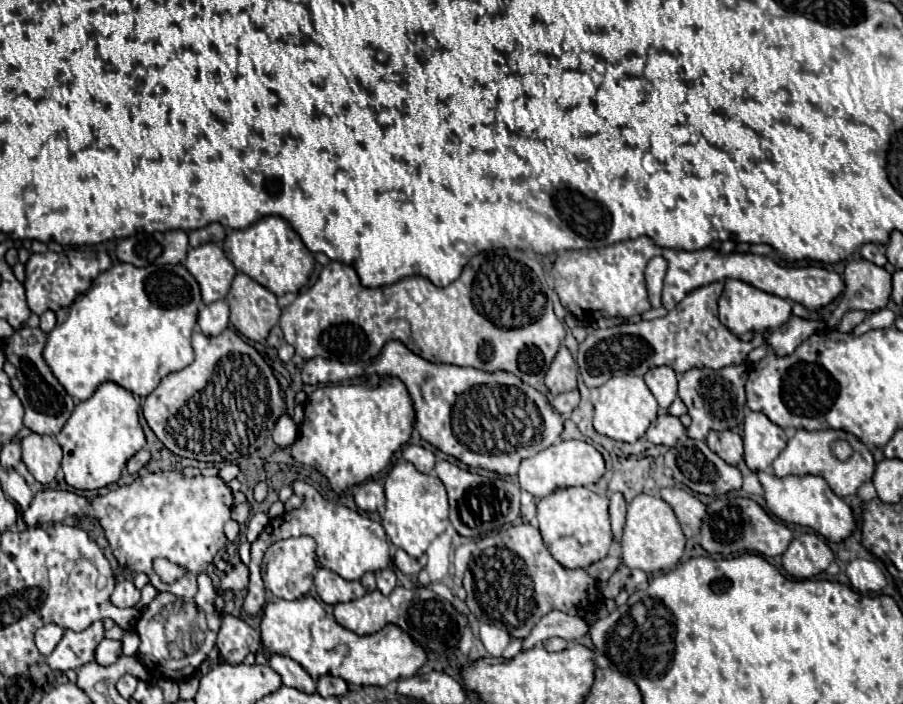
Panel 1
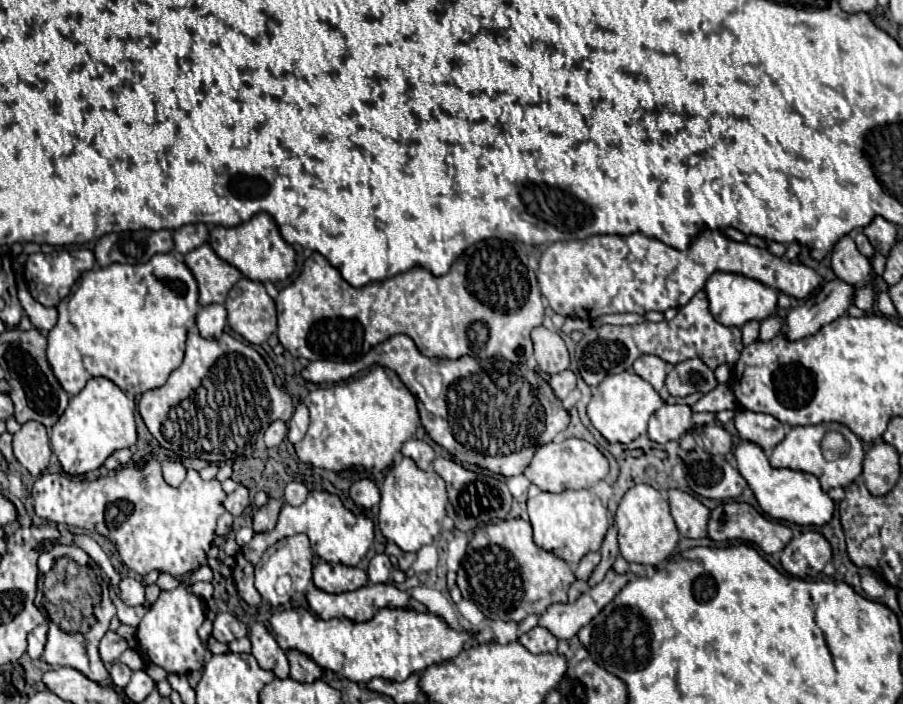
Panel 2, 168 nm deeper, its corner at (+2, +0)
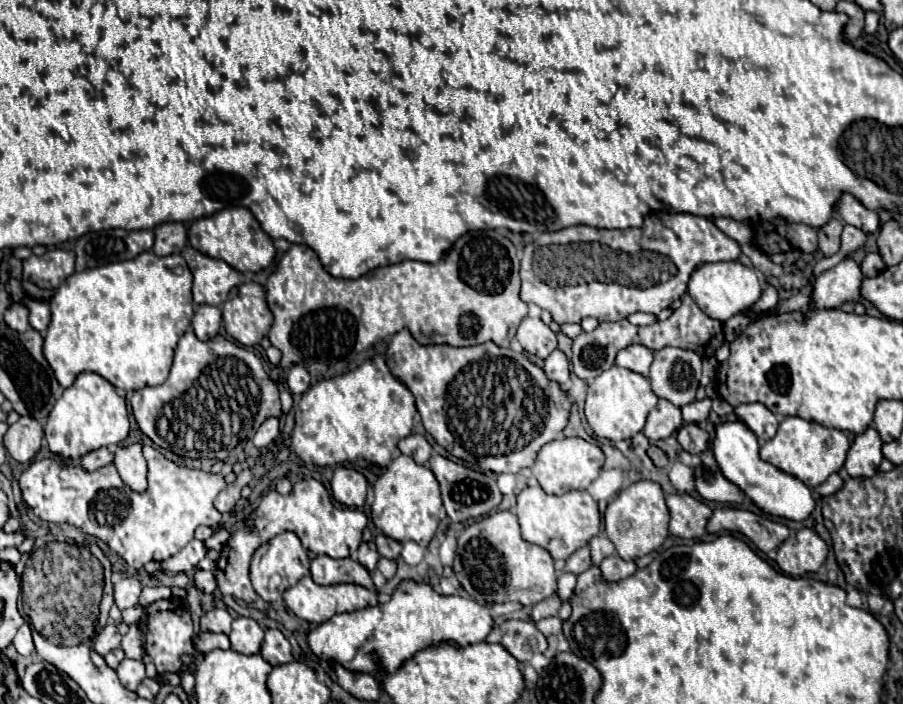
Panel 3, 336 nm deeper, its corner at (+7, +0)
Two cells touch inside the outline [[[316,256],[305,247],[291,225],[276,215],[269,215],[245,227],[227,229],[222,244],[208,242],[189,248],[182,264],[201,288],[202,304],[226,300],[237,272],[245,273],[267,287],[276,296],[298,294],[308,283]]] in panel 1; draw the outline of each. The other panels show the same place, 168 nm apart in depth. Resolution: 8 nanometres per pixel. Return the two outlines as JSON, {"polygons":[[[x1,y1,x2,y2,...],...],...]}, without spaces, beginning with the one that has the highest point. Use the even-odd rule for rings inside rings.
{"polygons":[[[276,215,263,217,245,229,227,229,222,249,238,272,249,275,276,296,296,295,304,289,316,260,291,225]],[[208,242,189,248,182,264,201,288,202,304,226,300,237,269,222,249,222,244]]]}

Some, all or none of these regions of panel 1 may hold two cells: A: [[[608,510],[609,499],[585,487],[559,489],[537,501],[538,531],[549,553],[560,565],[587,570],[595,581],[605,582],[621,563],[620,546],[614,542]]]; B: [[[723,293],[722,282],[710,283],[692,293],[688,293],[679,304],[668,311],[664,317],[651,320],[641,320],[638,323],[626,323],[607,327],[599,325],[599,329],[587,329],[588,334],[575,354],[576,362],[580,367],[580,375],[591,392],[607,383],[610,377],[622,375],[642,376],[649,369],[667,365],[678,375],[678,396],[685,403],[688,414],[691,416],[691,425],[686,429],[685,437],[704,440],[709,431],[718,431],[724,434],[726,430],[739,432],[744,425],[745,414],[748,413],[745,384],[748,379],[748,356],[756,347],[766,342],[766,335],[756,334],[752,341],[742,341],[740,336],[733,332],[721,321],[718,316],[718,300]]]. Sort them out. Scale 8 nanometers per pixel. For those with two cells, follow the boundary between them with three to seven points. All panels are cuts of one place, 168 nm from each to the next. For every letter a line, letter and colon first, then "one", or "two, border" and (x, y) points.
A: two, border (615, 544), (609, 548), (601, 559), (592, 563), (587, 569)
B: two, border (747, 365), (727, 365), (715, 369), (707, 367), (689, 368), (678, 375)

